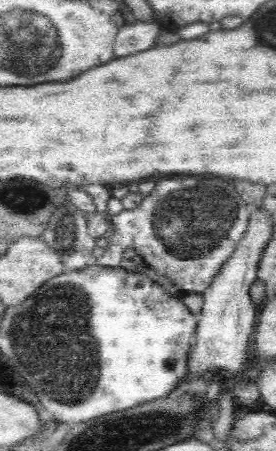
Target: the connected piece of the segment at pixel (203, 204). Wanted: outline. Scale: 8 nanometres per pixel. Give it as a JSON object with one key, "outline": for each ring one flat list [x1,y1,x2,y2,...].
{"outline":[[222,178,160,180,156,190,145,196,139,206,124,209,113,218,114,234,109,238,109,246,93,263,118,267,121,250,133,246,144,264,168,276,178,289,202,294,242,238,251,210,232,183]]}

